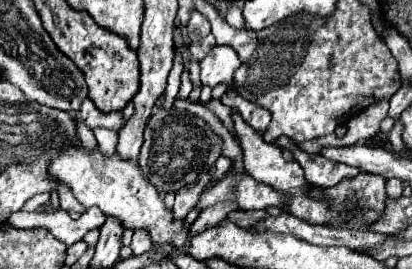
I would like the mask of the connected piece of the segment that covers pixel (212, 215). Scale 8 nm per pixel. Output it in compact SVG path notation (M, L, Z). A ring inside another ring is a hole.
M218 203L218 205L212 205L210 209L206 209L206 211L202 211L198 215L198 219L190 225L190 231L192 233L202 233L202 229L210 229L210 227L218 225L234 209L238 209L234 203Z

